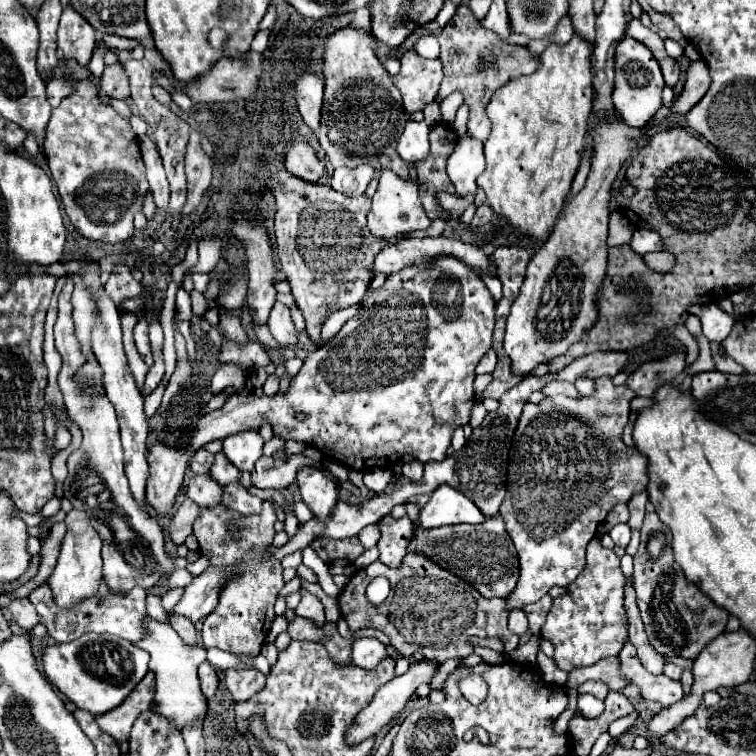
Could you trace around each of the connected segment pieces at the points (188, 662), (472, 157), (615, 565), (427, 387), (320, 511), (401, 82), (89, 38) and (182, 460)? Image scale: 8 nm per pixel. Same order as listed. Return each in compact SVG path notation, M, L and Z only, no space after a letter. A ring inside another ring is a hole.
M150 617L144 621L148 629L148 637L138 641L136 647L150 653L150 671L156 673L156 695L154 701L158 703L156 713L168 717L174 727L182 729L186 723L204 717L208 703L206 697L200 691L198 681L198 665L206 661L206 649L204 647L188 647L178 633L170 627L170 623L158 623Z
M462 135L448 159L448 177L458 197L476 195L476 179L486 169L482 155L482 143L468 135Z
M594 537L588 543L586 567L574 583L566 587L568 591L554 599L546 623L540 631L548 639L556 653L554 661L562 671L572 671L574 667L586 667L600 659L614 657L620 653L628 641L628 617L624 611L624 573L620 569L620 557L600 545Z
M434 259L432 263L426 263L426 265L418 265L418 267L406 267L394 275L388 275L388 279L384 281L384 285L380 289L372 289L366 293L364 301L362 301L362 307L358 311L358 315L354 315L352 319L346 321L346 325L322 347L318 347L316 351L308 353L308 357L304 359L304 365L302 369L292 377L290 381L290 389L286 393L278 391L276 395L256 395L256 393L250 393L250 395L232 395L224 407L204 415L198 425L196 425L196 433L194 437L190 439L190 451L196 451L200 449L202 445L210 443L210 441L216 441L216 439L226 439L234 433L240 433L240 431L258 431L262 427L264 421L268 421L272 425L272 431L274 435L282 437L282 439L294 439L294 441L302 441L310 447L316 447L318 451L322 451L328 459L334 459L342 465L346 465L348 469L354 469L354 471L368 471L372 467L390 467L394 465L396 461L400 461L404 455L412 455L416 457L418 461L426 463L426 461L442 461L446 459L446 449L450 447L450 439L452 439L452 433L456 429L456 425L464 425L468 423L470 419L470 409L476 401L476 395L474 395L474 389L472 389L472 383L474 383L474 377L476 377L476 365L480 363L480 359L486 355L486 351L492 347L492 331L494 331L494 299L490 295L490 291L486 289L484 281L470 269L466 267L466 263L462 263L460 259ZM296 413L304 413L306 419L298 419Z
M302 467L296 475L296 481L300 487L302 501L314 513L314 519L328 521L338 503L338 493L336 493L336 481L322 473L324 471L314 467Z
M412 49L406 51L400 61L400 73L394 75L392 81L402 93L404 109L412 115L414 111L422 111L426 103L434 101L442 83L442 63L440 59L426 61Z
M66 5L60 17L58 27L58 47L66 59L74 57L78 63L86 65L92 57L92 49L96 47L96 31L90 27L82 15L74 11L74 7Z
M156 443L148 451L148 485L146 485L146 497L150 507L160 515L168 517L174 507L176 493L180 491L184 471L186 471L188 453L174 451L162 443Z

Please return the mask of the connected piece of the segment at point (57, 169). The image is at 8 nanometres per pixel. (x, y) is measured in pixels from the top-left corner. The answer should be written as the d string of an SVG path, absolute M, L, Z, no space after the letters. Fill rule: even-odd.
M90 81L78 83L76 91L68 95L50 117L46 125L44 153L48 159L48 167L52 179L58 187L62 205L72 225L88 239L104 241L104 243L120 243L126 241L134 233L134 213L142 209L142 197L148 191L146 167L142 161L138 137L134 135L130 123L122 119L110 105L102 105L98 101L96 85Z

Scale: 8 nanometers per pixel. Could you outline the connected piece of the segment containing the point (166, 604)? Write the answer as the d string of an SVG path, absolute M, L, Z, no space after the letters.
M174 588L166 591L166 595L162 597L162 607L166 609L166 611L170 611L180 599L182 599L182 595L184 593L184 588Z

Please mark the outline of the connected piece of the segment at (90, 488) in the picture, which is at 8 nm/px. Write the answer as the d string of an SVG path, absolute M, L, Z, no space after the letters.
M68 281L58 297L58 321L54 325L56 349L62 355L62 369L58 373L58 387L64 393L64 403L68 415L82 429L84 441L82 447L68 457L68 477L64 481L64 497L74 505L74 509L84 511L90 523L96 527L98 535L104 541L102 547L102 575L104 583L114 593L126 593L134 587L150 589L164 573L172 573L178 567L186 567L186 559L168 559L164 553L164 535L158 521L142 513L132 499L128 489L128 479L124 475L124 459L120 445L120 431L116 411L110 405L108 397L90 399L88 395L78 393L78 385L72 381L72 373L86 361L80 353L80 343L74 337L72 323L72 281Z

